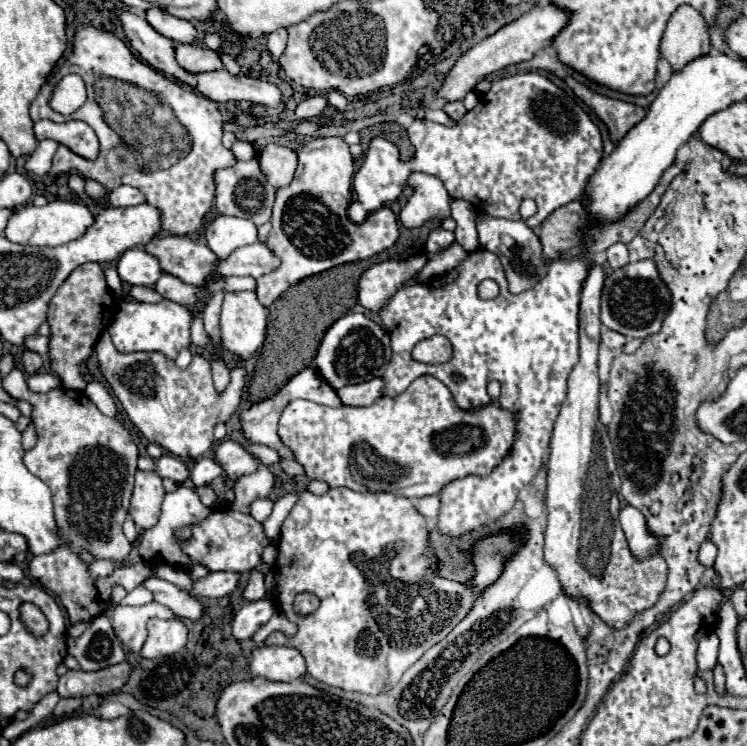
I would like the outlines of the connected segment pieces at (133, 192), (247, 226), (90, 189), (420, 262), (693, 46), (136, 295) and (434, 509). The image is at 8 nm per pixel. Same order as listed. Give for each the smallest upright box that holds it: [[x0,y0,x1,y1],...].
[[108,186,146,206],[204,216,258,260],[86,180,106,200],[358,256,426,312],[660,6,710,70],[128,286,162,302],[414,496,440,522]]

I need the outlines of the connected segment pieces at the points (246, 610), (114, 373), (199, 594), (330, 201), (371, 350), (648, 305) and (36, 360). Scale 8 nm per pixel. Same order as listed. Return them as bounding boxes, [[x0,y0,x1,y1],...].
[[232,600,276,640],[94,332,244,458],[188,572,238,598],[256,136,398,308],[314,312,392,390],[602,260,670,338],[22,350,42,374]]

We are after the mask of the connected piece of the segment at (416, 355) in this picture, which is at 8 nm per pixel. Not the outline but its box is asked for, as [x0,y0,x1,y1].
[412,336,452,364]

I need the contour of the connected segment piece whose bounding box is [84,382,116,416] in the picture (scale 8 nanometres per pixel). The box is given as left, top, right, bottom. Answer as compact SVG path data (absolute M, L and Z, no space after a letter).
M90 382L84 390L84 394L96 404L96 408L106 414L106 416L114 416L116 414L116 404L114 398L110 396L110 392L106 390L106 386L102 386L100 382Z

